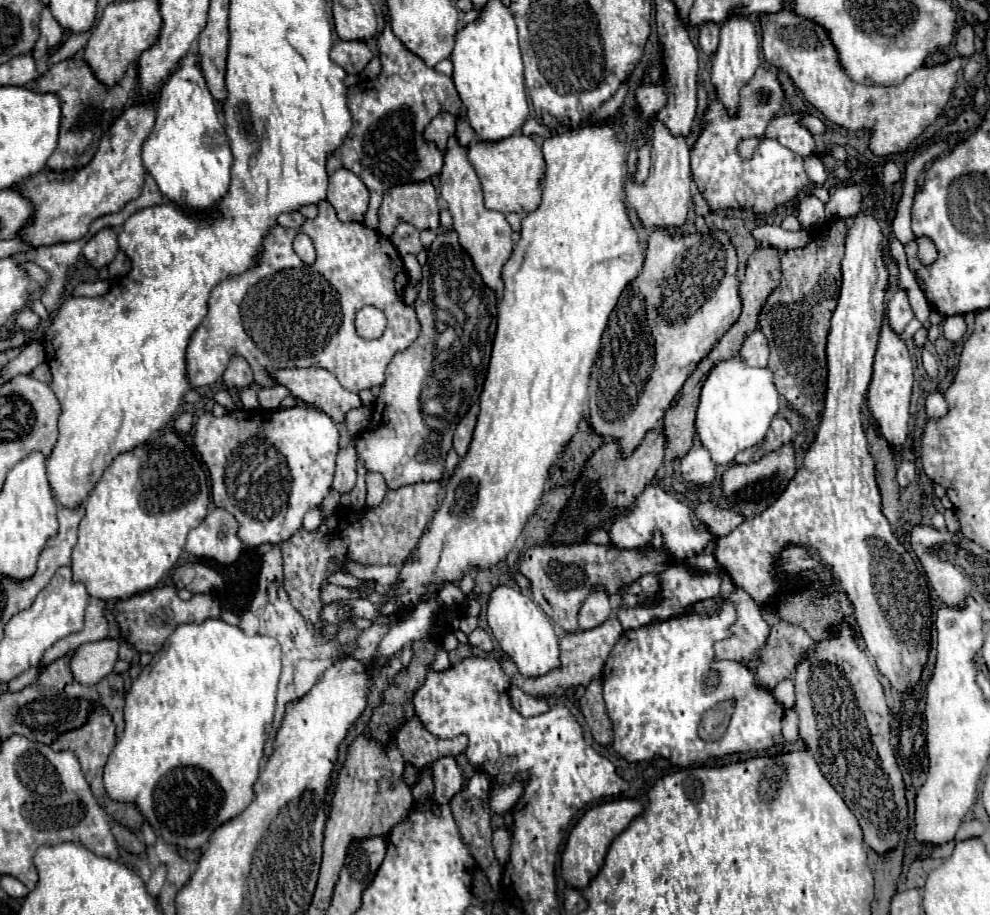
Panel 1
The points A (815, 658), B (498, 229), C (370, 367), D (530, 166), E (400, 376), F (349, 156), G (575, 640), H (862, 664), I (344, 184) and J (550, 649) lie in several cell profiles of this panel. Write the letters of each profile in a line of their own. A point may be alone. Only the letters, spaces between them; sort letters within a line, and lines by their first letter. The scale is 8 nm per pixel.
A H
B
C
D
E
F
G
I
J

